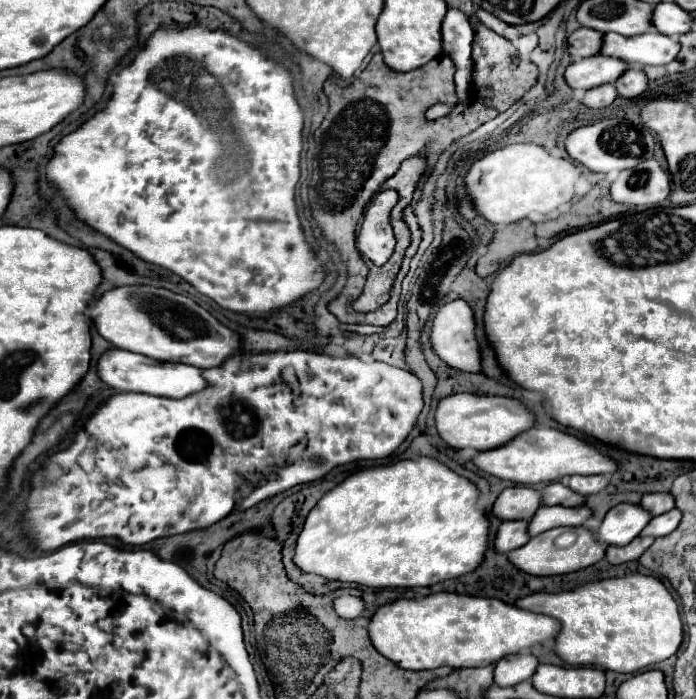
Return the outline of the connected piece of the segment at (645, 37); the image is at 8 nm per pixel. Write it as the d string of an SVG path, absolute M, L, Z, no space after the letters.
M608 32L602 36L602 56L612 56L624 60L630 66L646 64L668 64L676 58L680 44L676 38L664 36L660 32L646 32L638 36L622 36Z

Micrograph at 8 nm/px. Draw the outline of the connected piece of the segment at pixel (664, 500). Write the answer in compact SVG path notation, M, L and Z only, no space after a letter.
M644 494L640 506L652 516L660 516L674 508L674 498L670 494Z

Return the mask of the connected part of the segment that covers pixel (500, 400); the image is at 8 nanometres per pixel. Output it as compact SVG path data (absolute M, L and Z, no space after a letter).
M458 392L440 398L434 420L440 438L450 448L474 448L478 452L502 446L510 442L510 438L516 438L522 430L534 426L534 416L522 402L504 396L480 396L468 392Z

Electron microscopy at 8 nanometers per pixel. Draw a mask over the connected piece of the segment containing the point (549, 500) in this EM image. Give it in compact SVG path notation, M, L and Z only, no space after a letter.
M552 482L542 490L542 504L546 506L580 506L584 502L584 496L574 494L568 486L564 486L562 482Z

